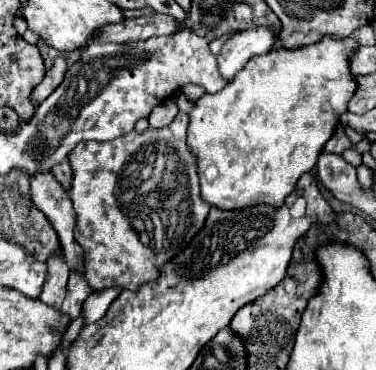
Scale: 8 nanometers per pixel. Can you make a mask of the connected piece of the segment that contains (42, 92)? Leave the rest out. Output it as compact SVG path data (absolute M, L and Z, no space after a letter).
M57 57L55 63L53 63L53 67L47 71L45 79L35 87L35 93L37 93L35 101L37 101L37 103L43 103L43 101L45 101L45 99L47 99L47 97L61 85L65 71L67 71L65 57Z

